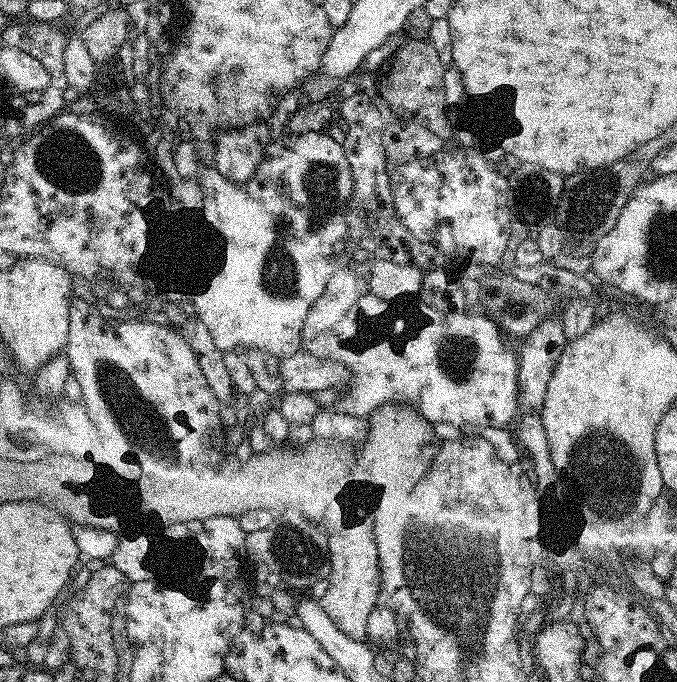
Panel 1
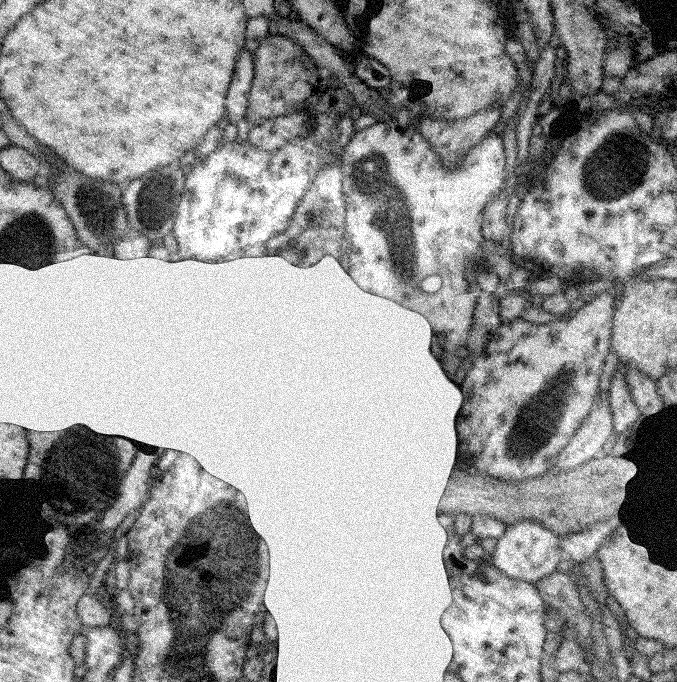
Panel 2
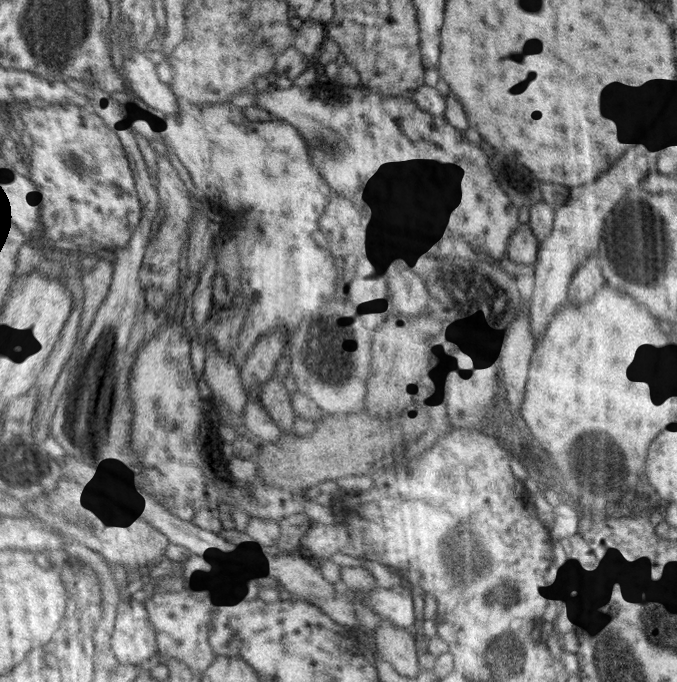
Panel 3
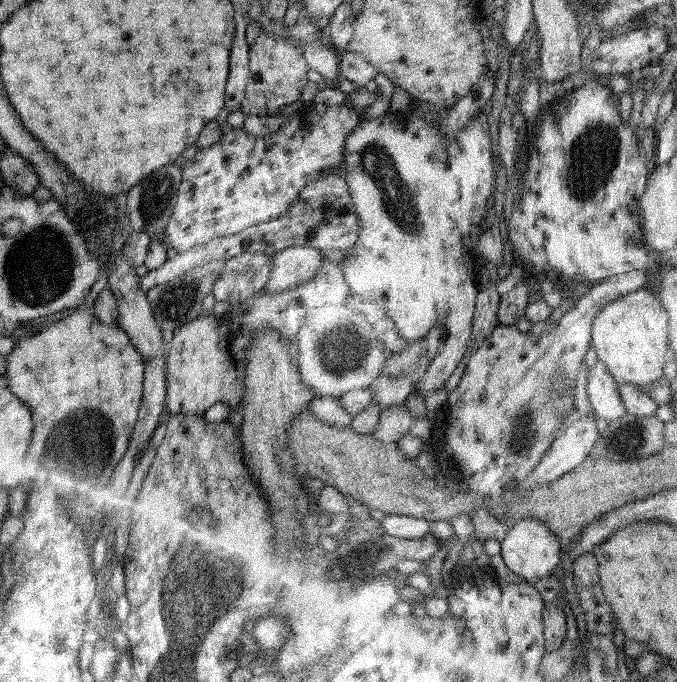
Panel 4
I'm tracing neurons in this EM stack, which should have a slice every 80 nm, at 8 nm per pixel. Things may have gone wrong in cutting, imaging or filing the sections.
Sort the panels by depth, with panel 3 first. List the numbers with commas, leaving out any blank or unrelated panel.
3, 4, 2, 1

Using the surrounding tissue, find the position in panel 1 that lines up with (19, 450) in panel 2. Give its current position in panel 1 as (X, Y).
(663, 447)

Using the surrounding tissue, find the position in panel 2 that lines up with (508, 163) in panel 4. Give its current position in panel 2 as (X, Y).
(521, 173)

